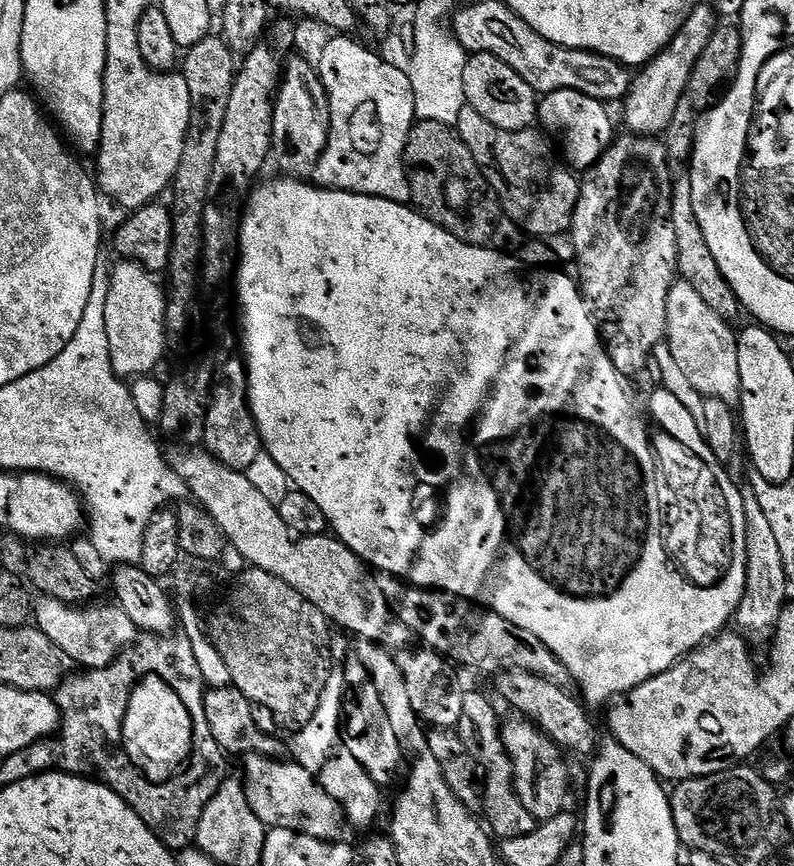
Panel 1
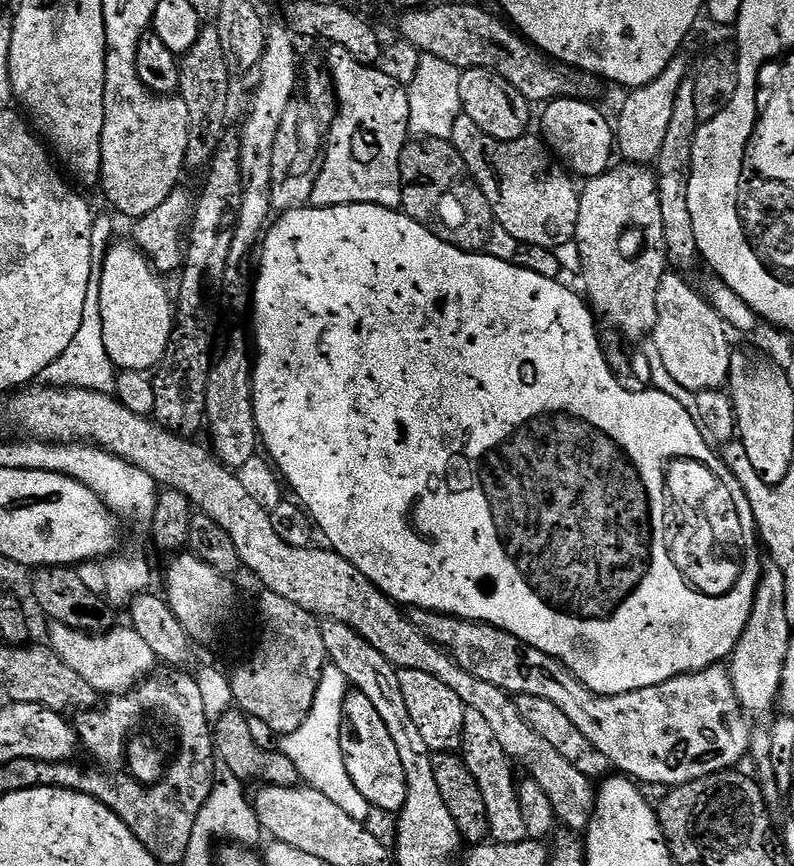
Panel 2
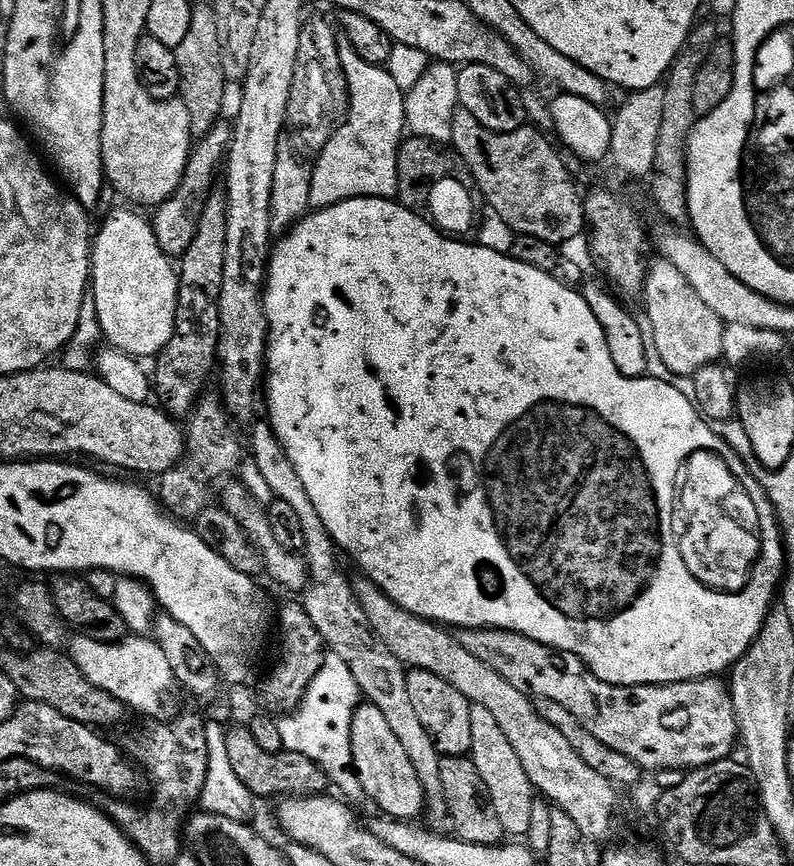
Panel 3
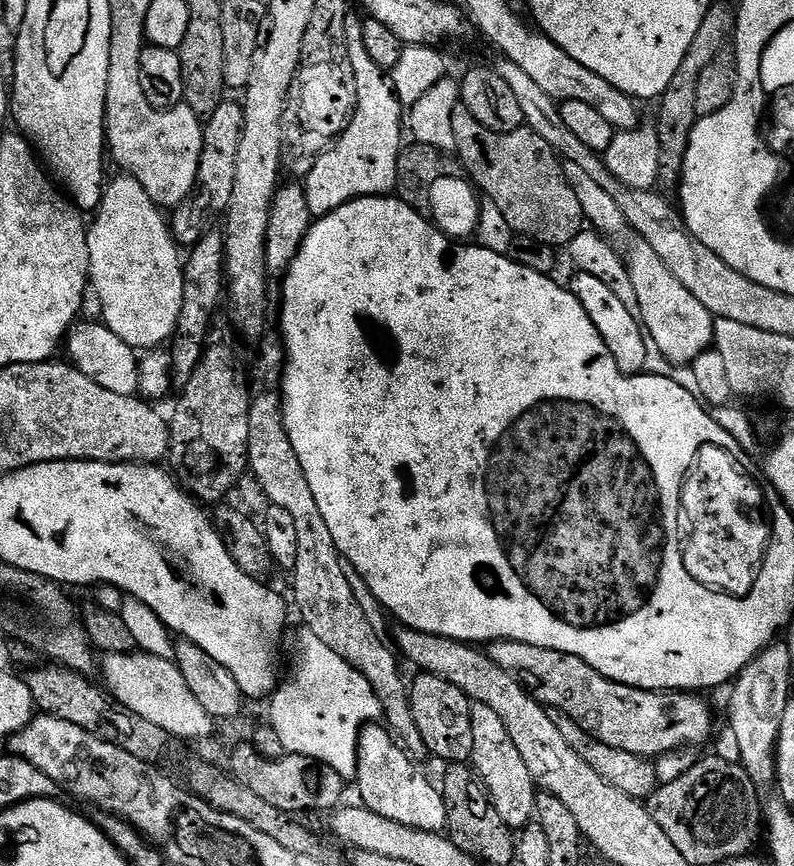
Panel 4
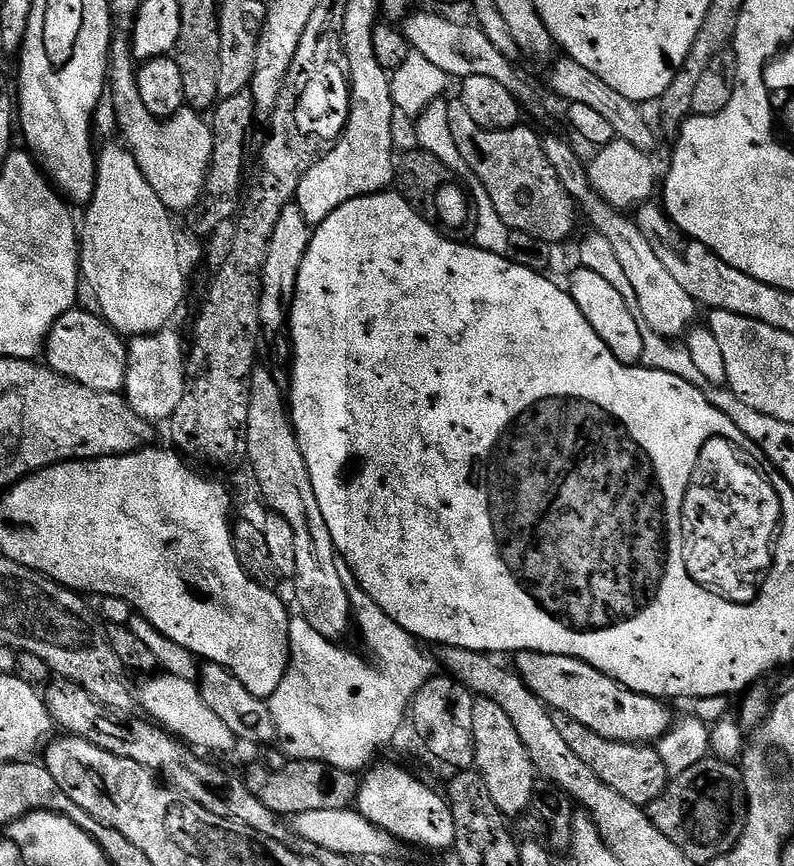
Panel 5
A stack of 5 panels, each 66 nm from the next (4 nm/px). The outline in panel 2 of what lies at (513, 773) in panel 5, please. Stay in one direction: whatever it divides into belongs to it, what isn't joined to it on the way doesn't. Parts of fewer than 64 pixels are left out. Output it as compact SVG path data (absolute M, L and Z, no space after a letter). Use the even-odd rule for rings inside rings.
M466 707L466 722L462 737L462 759L468 768L469 777L480 788L488 811L488 827L493 841L505 844L518 842L527 837L527 824L518 795L518 783L512 777L513 761L498 742L492 724L477 708Z

